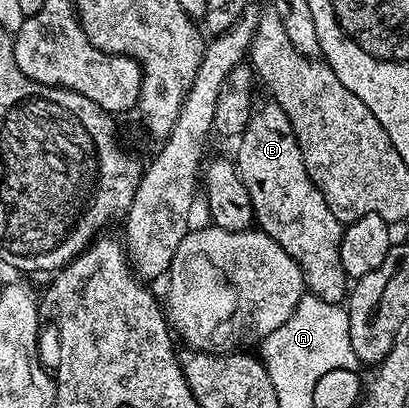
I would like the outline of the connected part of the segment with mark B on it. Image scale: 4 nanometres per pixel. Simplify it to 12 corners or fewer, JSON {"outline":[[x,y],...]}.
{"outline":[[266,101],[236,143],[256,226],[308,294],[347,295],[343,224]]}

